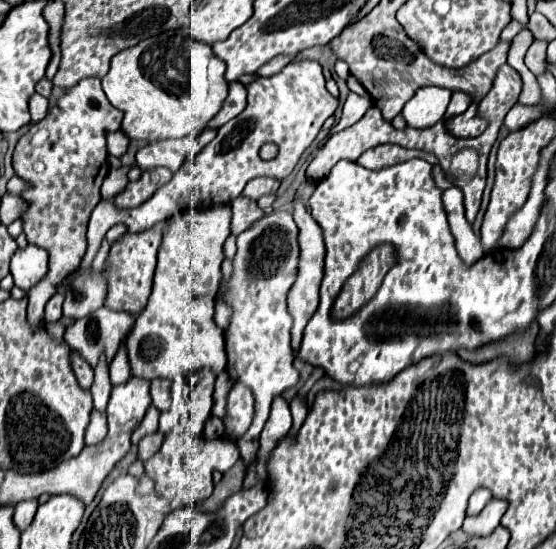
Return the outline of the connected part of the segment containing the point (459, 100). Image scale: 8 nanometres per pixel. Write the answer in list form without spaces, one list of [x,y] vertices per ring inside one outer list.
[[[453,92],[451,102],[449,102],[449,108],[447,108],[447,116],[461,114],[467,106],[469,106],[469,98],[465,94],[461,94],[461,92]]]

